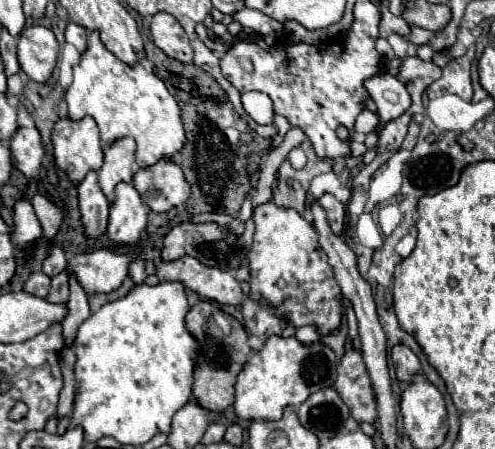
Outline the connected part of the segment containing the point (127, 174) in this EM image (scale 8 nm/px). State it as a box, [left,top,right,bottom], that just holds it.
[98,137,136,201]

